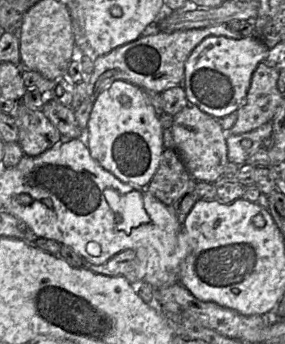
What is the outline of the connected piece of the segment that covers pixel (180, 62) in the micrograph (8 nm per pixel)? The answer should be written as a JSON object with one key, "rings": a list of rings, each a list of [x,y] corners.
{"rings":[[[223,25],[174,32],[163,32],[152,27],[139,39],[115,48],[107,54],[97,56],[91,80],[88,83],[87,96],[83,103],[74,111],[79,127],[86,132],[97,97],[116,80],[124,80],[141,89],[160,94],[168,88],[178,85],[183,86],[187,58],[193,49],[209,36],[223,36],[237,40],[243,38],[241,32],[228,29]]]}

